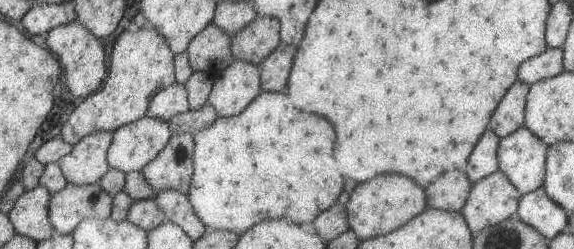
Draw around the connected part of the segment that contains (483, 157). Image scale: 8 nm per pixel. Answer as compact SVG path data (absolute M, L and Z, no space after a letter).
M488 128L476 142L474 149L468 156L467 166L463 169L471 184L497 171L498 142L500 142L498 136Z

